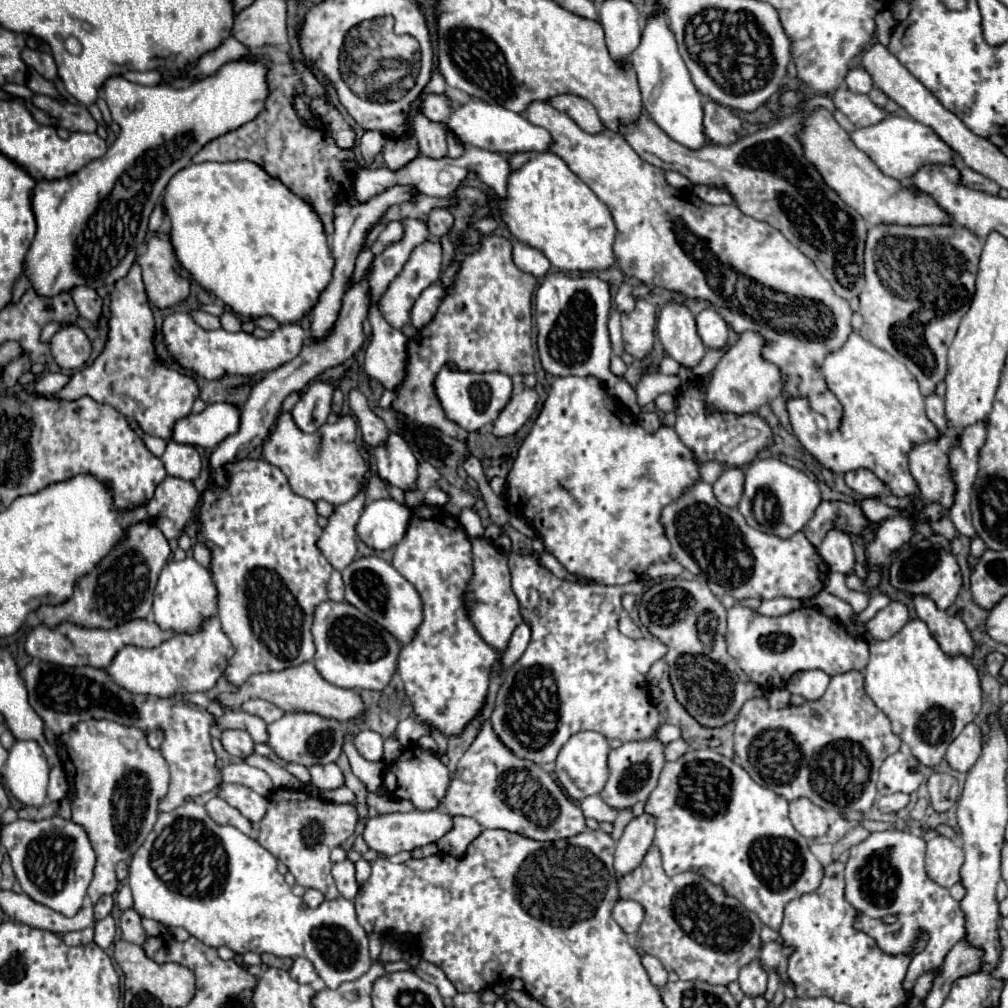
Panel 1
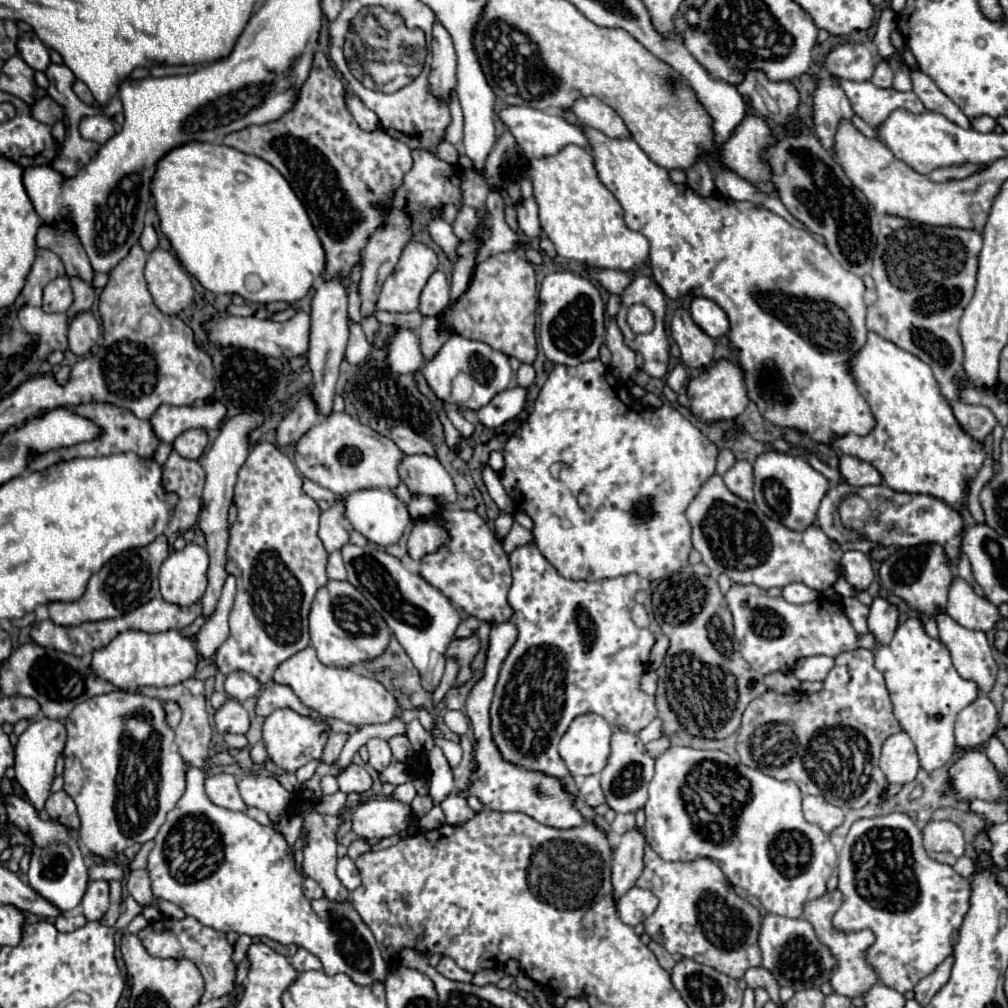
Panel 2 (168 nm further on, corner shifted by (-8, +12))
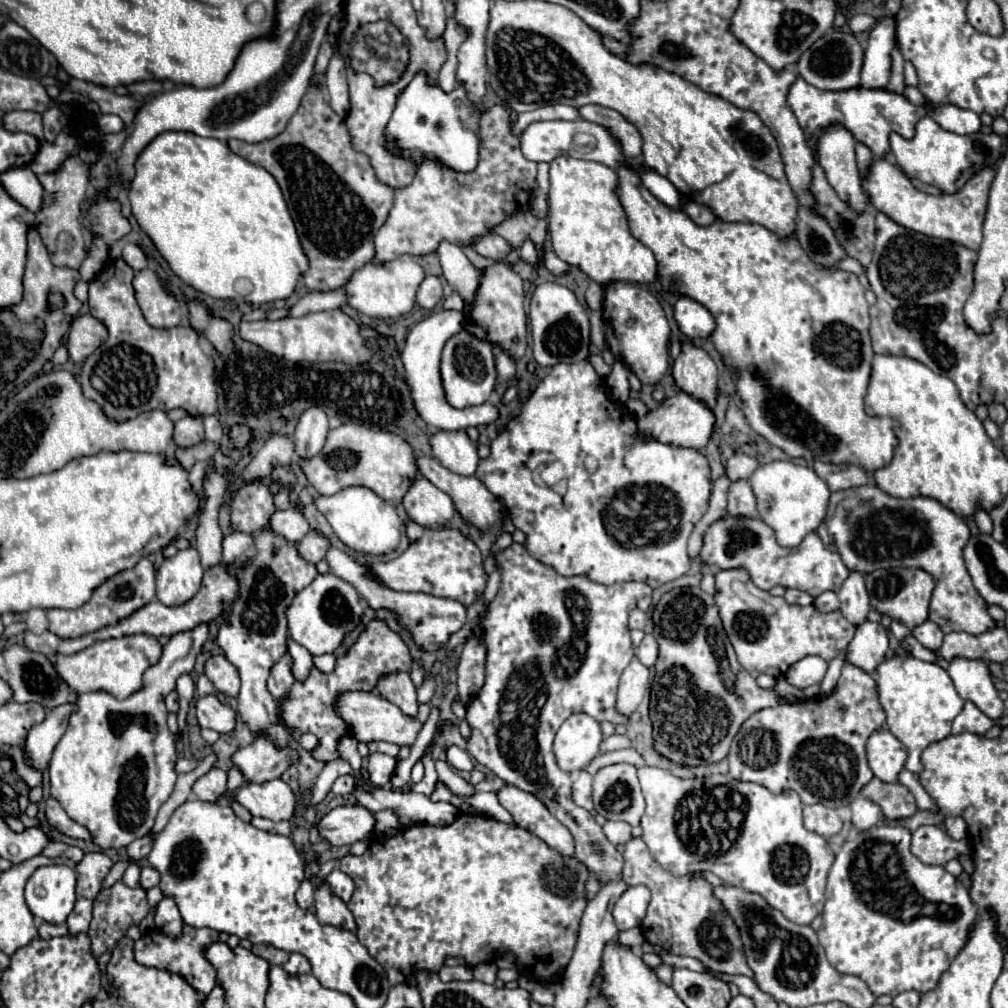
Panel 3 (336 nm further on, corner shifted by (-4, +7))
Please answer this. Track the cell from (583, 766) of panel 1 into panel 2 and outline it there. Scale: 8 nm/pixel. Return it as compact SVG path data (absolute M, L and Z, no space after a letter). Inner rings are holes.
M587 712L577 716L563 734L559 754L573 776L599 774L609 756L613 728L603 716Z

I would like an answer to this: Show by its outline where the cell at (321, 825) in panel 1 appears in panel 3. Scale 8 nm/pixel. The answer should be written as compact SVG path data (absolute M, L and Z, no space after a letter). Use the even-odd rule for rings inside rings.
M327 881L315 885L315 909L317 909L315 915L323 925L335 925L347 931L355 931L355 921L351 911L347 909L345 901L339 901L339 897L331 893Z

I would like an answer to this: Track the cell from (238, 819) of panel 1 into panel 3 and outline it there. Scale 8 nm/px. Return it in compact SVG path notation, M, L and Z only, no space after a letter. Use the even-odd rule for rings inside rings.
M213 767L201 779L197 779L193 785L193 793L207 803L217 803L217 799L223 797L225 791L227 791L227 773L217 767Z

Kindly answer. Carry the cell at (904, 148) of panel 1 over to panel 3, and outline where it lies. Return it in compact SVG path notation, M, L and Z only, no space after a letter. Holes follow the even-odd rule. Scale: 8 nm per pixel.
M923 117L915 127L915 137L905 139L899 133L891 133L891 153L897 159L897 165L907 173L911 179L919 179L923 183L941 187L945 193L953 193L965 185L965 181L987 165L995 165L1001 155L1001 135L997 133L971 133L971 135L957 135L939 129L931 117Z

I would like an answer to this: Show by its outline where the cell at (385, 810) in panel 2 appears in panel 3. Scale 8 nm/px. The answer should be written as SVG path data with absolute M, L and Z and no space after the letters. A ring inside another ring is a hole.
M345 805L325 815L317 827L331 845L353 845L355 841L365 841L375 823L375 815L363 805Z

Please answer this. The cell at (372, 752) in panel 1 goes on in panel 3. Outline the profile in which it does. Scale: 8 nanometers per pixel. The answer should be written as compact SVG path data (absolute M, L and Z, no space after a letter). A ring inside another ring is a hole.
M371 753L367 757L367 771L371 775L371 783L375 787L389 785L389 779L395 771L395 763L397 763L395 757L389 757L385 753Z

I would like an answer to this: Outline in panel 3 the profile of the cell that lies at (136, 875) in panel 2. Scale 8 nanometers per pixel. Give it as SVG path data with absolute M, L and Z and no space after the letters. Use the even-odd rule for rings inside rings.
M143 867L141 869L141 887L143 889L151 889L157 883L159 883L159 873L155 869L151 869L151 867Z

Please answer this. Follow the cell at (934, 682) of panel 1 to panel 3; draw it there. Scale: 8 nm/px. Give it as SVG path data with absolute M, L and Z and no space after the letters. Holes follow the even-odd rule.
M893 655L891 659L883 659L877 667L877 691L879 691L879 701L887 713L887 729L907 747L907 763L905 769L919 775L923 771L923 749L927 749L929 745L943 741L945 737L949 737L951 733L951 723L953 719L961 713L963 709L963 699L959 697L959 693L953 687L953 681L949 677L949 673L935 665L935 663L927 663L927 661L919 661L913 655Z

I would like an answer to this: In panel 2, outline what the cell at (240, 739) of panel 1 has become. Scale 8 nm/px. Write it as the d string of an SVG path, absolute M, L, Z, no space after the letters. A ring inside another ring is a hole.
M227 698L221 708L215 710L215 726L221 734L235 732L245 734L249 730L249 716L247 710L233 698Z

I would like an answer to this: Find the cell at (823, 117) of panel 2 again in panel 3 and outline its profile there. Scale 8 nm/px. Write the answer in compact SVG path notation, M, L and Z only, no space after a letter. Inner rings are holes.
M829 125L819 135L817 161L825 169L827 181L839 193L839 197L843 201L847 201L853 209L863 211L865 209L865 203L867 203L867 197L865 197L865 193L861 189L861 177L859 177L859 169L857 169L857 161L855 161L855 137L843 125Z

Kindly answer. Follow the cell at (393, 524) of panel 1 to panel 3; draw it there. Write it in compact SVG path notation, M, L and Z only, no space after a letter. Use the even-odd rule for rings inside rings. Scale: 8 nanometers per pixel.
M349 487L331 497L317 495L313 497L313 503L331 523L335 535L353 551L367 553L367 555L385 555L385 553L391 553L399 545L403 521L399 519L391 503L377 497L367 487Z

